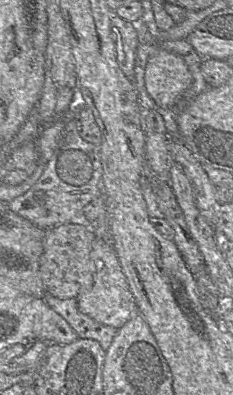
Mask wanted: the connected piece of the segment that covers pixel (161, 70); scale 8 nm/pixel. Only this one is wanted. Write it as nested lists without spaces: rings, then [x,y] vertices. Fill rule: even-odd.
[[[158,49],[149,56],[145,88],[158,109],[172,108],[191,83],[191,73],[179,55]]]

